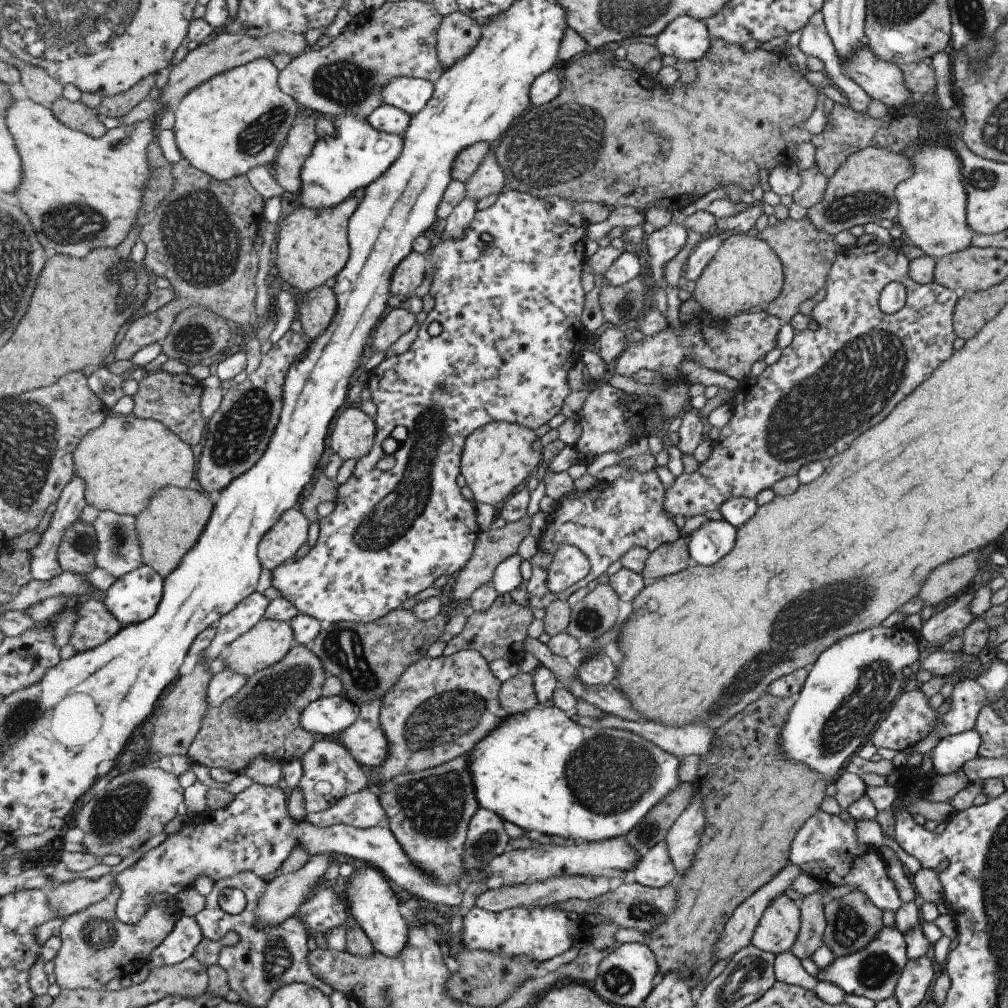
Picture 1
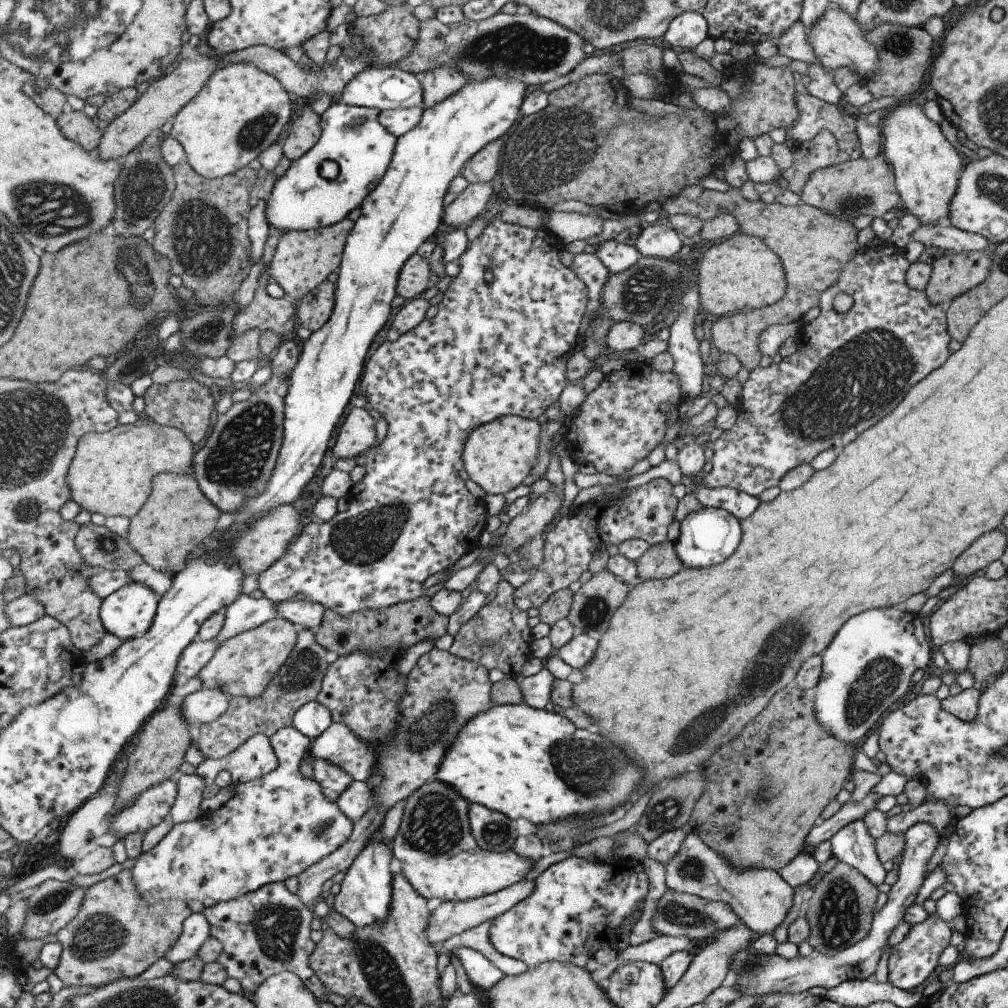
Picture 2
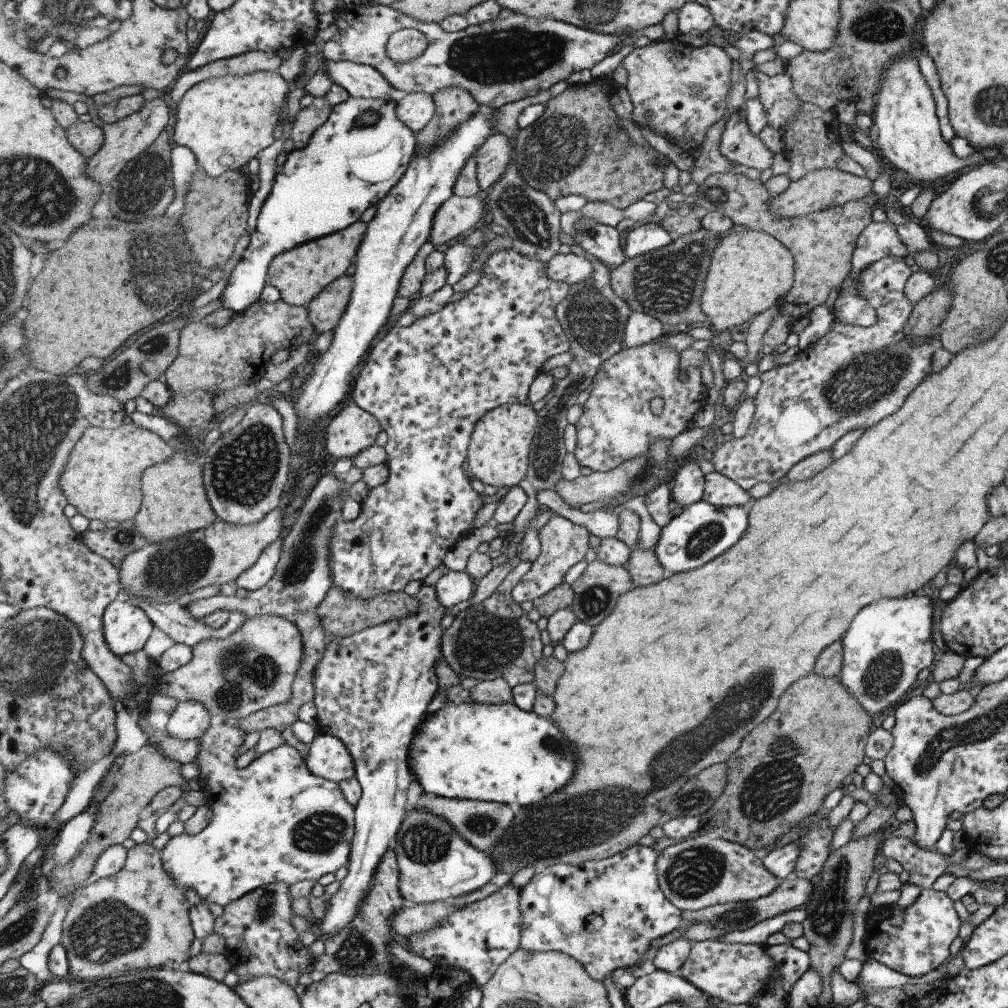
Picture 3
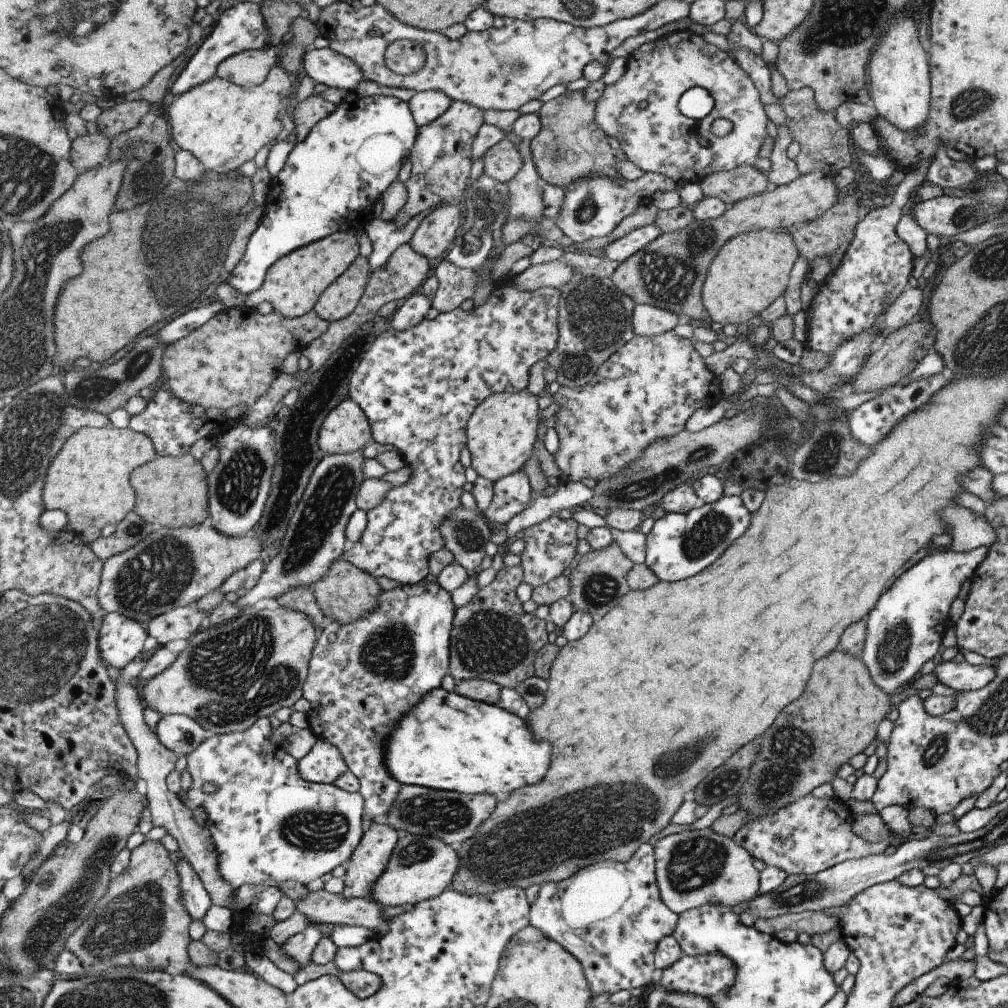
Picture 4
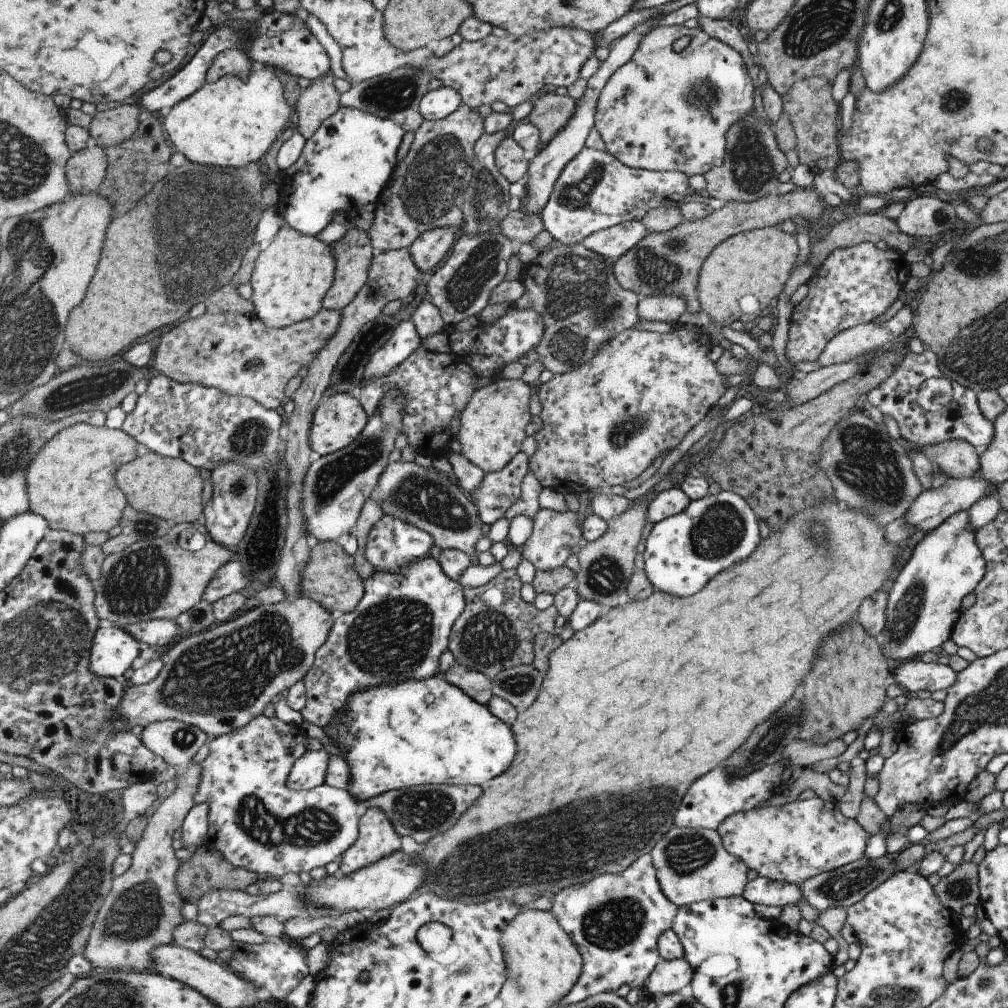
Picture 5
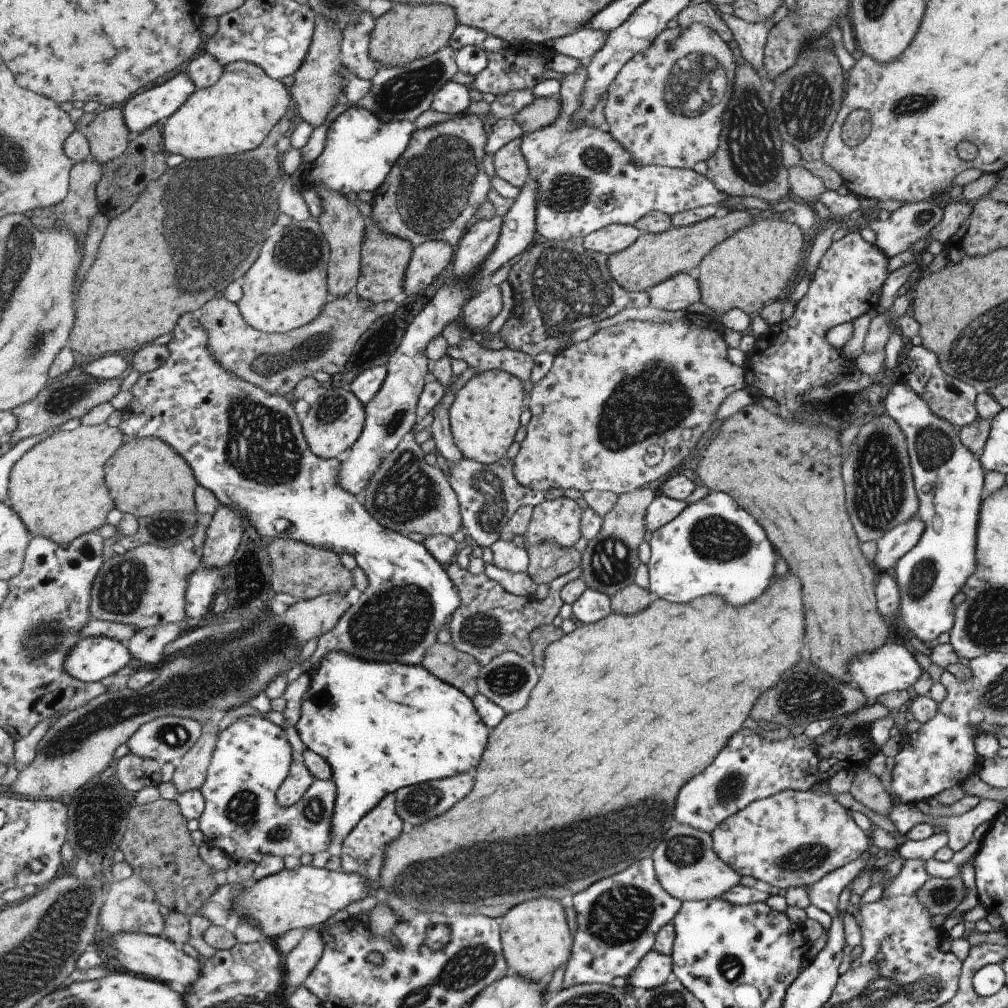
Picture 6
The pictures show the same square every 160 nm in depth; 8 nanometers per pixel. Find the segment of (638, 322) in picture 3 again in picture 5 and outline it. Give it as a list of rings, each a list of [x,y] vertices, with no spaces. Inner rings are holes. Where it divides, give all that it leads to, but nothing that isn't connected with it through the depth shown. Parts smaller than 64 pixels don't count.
[[[643,296],[638,305],[639,318],[651,322],[675,323],[685,312],[681,296]]]

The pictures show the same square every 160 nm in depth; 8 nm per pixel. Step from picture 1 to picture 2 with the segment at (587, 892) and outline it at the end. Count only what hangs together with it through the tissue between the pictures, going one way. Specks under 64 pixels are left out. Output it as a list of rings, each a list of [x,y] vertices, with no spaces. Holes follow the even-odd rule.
[[[535,880],[533,881],[519,881],[514,885],[508,886],[503,890],[477,897],[468,901],[445,901],[436,908],[432,910],[432,915],[430,916],[429,929],[426,930],[426,934],[429,935],[430,943],[438,948],[441,946],[442,942],[445,942],[447,938],[455,936],[455,934],[461,934],[469,928],[475,928],[491,918],[497,918],[502,914],[505,914],[511,907],[519,904],[525,897],[530,897],[535,886]]]

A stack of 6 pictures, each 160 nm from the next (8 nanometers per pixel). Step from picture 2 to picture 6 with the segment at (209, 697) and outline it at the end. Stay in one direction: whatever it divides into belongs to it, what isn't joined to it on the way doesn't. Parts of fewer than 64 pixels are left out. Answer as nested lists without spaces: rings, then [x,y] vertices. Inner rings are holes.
[[[160,717],[144,725],[126,745],[142,758],[179,763],[201,740],[204,725],[191,718]]]

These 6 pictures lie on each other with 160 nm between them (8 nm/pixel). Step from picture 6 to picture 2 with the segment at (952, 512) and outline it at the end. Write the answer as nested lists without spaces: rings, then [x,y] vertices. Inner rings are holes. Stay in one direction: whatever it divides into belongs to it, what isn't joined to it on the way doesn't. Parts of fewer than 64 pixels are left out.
[[[895,605],[879,610],[867,610],[845,622],[827,650],[821,654],[822,665],[812,700],[812,713],[816,724],[844,745],[860,744],[875,727],[877,719],[893,702],[897,702],[911,688],[911,674],[917,668],[930,667],[929,638],[925,631],[926,622],[916,613],[899,610]]]

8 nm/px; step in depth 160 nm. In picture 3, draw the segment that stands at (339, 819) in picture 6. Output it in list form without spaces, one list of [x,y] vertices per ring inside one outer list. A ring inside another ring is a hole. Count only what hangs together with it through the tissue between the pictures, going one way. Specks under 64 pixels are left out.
[[[469,701],[447,705],[426,716],[410,742],[410,771],[425,792],[450,799],[498,802],[523,810],[563,788],[577,766],[567,735],[551,720],[533,711],[524,711],[515,703],[488,705]]]

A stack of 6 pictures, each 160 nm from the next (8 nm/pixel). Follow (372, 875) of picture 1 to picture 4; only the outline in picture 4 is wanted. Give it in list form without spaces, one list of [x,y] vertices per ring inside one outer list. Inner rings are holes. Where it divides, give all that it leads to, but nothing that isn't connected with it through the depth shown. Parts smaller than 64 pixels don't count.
[[[427,575],[421,582],[414,585],[400,584],[393,589],[382,590],[382,593],[378,596],[376,609],[352,623],[343,624],[334,620],[323,629],[318,638],[314,656],[310,662],[310,673],[304,686],[304,697],[310,702],[310,709],[307,712],[309,728],[313,729],[319,738],[323,738],[337,746],[342,752],[348,768],[351,769],[355,776],[360,778],[362,784],[360,793],[366,800],[364,808],[364,824],[366,827],[373,821],[385,821],[390,808],[394,807],[394,804],[399,801],[398,794],[401,793],[403,784],[394,778],[389,767],[386,766],[386,752],[389,750],[390,734],[394,733],[394,728],[402,721],[402,718],[406,717],[406,714],[410,713],[410,710],[414,709],[414,706],[418,705],[429,693],[438,689],[441,682],[443,682],[443,678],[450,674],[450,646],[457,609],[453,595],[439,584],[438,576]],[[311,923],[303,932],[293,935],[283,945],[278,945],[284,954],[297,962],[298,966],[306,967],[312,962],[312,956],[318,942],[328,935],[329,928]]]

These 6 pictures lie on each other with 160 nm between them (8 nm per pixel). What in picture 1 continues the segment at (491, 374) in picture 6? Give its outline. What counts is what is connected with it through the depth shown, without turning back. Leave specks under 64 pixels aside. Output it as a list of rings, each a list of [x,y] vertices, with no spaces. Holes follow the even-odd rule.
[[[507,421],[490,422],[482,429],[471,433],[466,440],[466,446],[462,458],[462,474],[466,479],[468,488],[473,492],[476,504],[493,505],[507,500],[511,494],[515,494],[517,488],[525,484],[525,480],[533,474],[533,470],[544,464],[542,437],[537,436],[535,430],[526,426]]]

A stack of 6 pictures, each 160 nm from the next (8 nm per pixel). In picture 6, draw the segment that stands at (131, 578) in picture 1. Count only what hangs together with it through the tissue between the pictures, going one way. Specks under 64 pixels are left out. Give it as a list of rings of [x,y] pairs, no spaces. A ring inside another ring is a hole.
[[[86,637],[67,656],[67,672],[82,682],[95,683],[129,664],[135,656],[115,638]]]

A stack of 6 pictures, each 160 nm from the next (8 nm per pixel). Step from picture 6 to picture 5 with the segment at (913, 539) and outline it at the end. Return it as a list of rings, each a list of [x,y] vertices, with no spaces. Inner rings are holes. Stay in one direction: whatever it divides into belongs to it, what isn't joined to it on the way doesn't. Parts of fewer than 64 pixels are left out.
[[[976,475],[957,479],[947,477],[945,482],[919,494],[919,497],[909,506],[909,510],[905,512],[905,524],[913,526],[921,532],[930,532],[951,514],[957,514],[957,512],[965,511],[969,506],[978,504],[981,496],[995,496],[995,498],[998,498],[998,492],[999,484],[997,482],[981,480]]]

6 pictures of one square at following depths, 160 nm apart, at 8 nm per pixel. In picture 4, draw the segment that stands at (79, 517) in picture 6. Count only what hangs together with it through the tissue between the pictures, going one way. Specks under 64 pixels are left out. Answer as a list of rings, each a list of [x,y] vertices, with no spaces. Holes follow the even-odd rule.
[[[107,426],[83,427],[71,435],[57,458],[52,462],[46,476],[45,490],[43,491],[44,502],[47,511],[63,511],[68,516],[67,530],[79,533],[86,528],[105,528],[109,524],[116,526],[127,518],[127,514],[135,508],[135,492],[131,488],[131,473],[138,466],[146,465],[147,462],[157,457],[154,442],[146,434],[127,428],[115,428]]]

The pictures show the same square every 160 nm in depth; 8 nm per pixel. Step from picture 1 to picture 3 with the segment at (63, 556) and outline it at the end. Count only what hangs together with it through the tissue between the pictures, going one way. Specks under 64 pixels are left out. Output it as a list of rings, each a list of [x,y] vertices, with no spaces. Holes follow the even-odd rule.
[[[131,519],[114,529],[88,530],[81,536],[94,553],[110,560],[119,570],[128,554],[140,551],[149,543]]]

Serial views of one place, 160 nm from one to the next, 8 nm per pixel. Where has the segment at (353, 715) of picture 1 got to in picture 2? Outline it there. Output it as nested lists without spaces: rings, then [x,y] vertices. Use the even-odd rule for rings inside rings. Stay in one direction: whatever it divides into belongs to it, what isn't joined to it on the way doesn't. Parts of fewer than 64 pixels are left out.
[[[319,701],[307,703],[294,716],[294,726],[311,740],[319,738],[333,723],[331,711]]]

